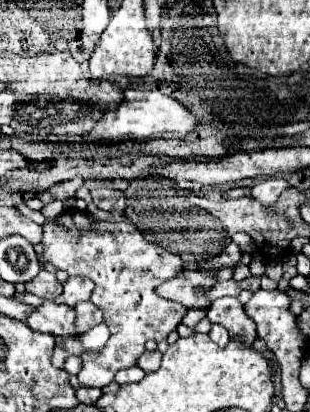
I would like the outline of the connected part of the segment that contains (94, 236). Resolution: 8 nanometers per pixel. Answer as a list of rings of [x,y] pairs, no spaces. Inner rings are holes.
[[[62,212],[42,224],[44,252],[38,256],[42,264],[54,264],[70,276],[88,276],[94,282],[92,302],[102,310],[104,324],[110,328],[110,340],[100,352],[82,352],[82,370],[78,372],[80,386],[104,388],[114,380],[120,368],[130,368],[144,352],[146,340],[162,342],[180,324],[186,308],[178,302],[160,298],[154,288],[158,282],[172,278],[182,270],[184,262],[168,250],[154,246],[142,238],[142,232],[132,222],[94,220],[88,212]]]

